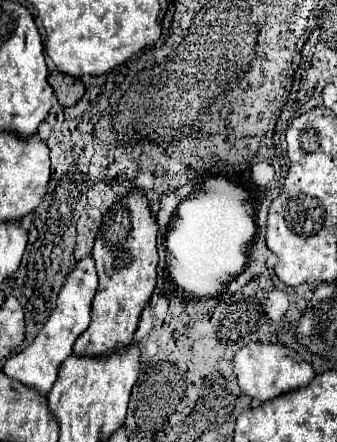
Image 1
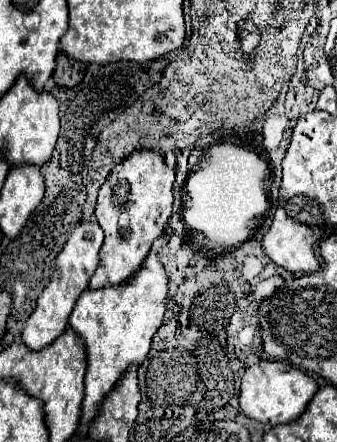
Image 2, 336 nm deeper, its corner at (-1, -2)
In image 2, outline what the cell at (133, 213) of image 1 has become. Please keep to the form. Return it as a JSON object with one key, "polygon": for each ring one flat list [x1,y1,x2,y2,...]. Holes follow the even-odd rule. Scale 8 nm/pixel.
{"polygon":[[134,150,122,162,118,162,106,182,100,186,96,218,106,238,100,248,100,264,90,278,90,288,118,286,140,270,152,242,164,232,164,226,172,214,172,184,176,168,164,162,164,156,152,150]]}

